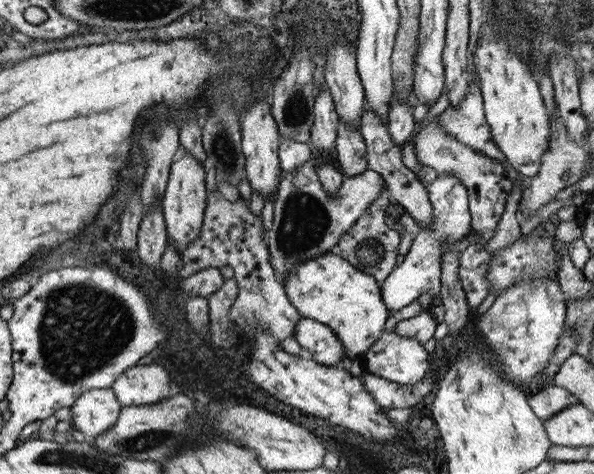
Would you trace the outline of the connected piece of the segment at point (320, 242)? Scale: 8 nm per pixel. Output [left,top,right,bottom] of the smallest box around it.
[265,157,386,286]

